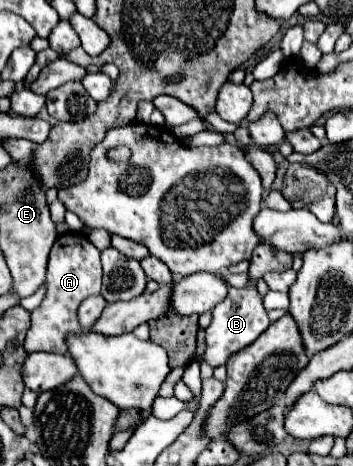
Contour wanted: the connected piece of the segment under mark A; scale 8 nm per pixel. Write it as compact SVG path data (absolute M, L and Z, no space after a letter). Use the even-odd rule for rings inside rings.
M63 233L55 239L47 263L47 279L45 287L47 293L41 305L31 313L31 327L25 339L25 351L49 351L49 353L67 353L65 349L65 335L67 333L81 333L77 321L77 309L83 299L89 295L99 295L101 291L101 261L99 249L87 239L85 233ZM99 283L99 285L97 285ZM93 289L93 293L91 293Z

